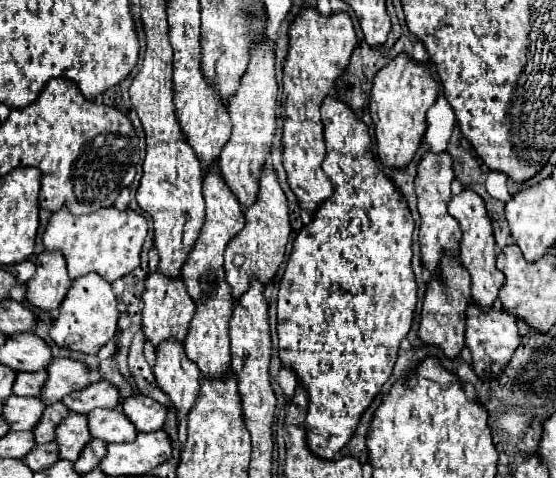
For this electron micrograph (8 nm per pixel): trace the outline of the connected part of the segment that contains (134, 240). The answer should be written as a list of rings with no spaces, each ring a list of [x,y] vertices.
[[[63,208],[51,216],[47,230],[43,234],[43,244],[45,244],[45,250],[57,250],[65,256],[67,272],[69,272],[71,280],[77,280],[79,276],[89,274],[89,272],[97,272],[99,276],[103,276],[103,280],[107,280],[111,284],[117,278],[131,274],[139,266],[139,254],[141,254],[145,236],[147,236],[147,220],[133,210],[119,212],[117,208],[103,208],[103,210],[97,210],[95,214],[73,216],[67,208]]]

